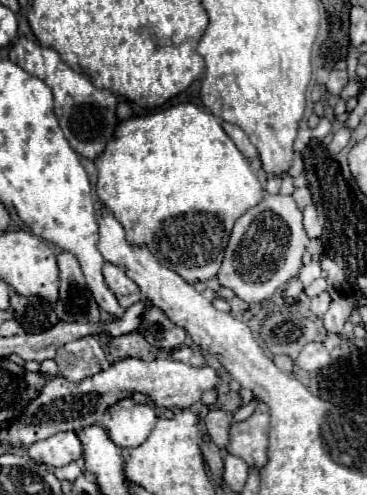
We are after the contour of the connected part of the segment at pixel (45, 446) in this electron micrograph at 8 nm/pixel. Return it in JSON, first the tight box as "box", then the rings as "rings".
{"box":[29,431,83,467],"rings":[[[73,431],[55,433],[53,437],[37,441],[29,447],[29,457],[49,467],[63,467],[71,461],[77,461],[81,455],[83,455],[83,447]]]}

